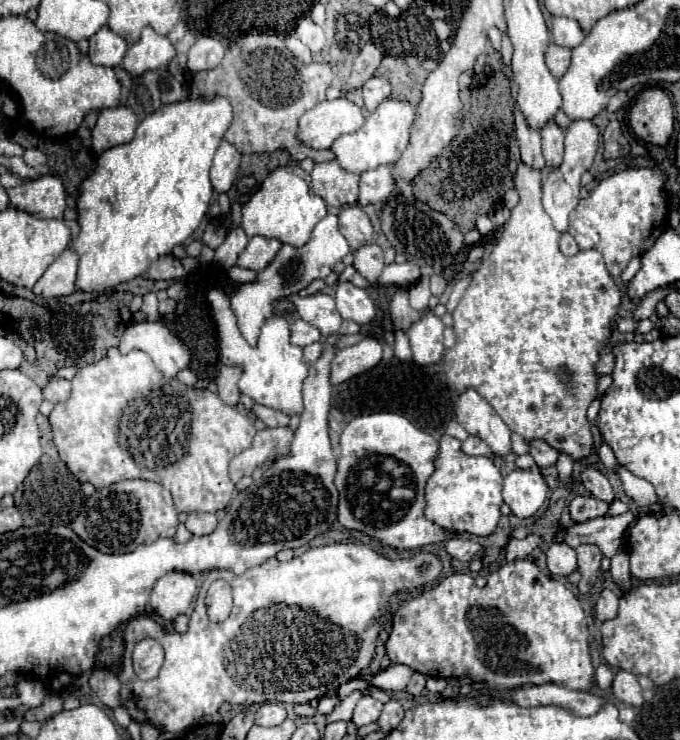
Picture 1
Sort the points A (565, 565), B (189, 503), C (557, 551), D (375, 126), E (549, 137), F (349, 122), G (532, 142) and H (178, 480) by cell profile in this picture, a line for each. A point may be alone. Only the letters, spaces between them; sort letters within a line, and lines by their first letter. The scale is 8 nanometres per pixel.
A C
B H
D
E
F
G

